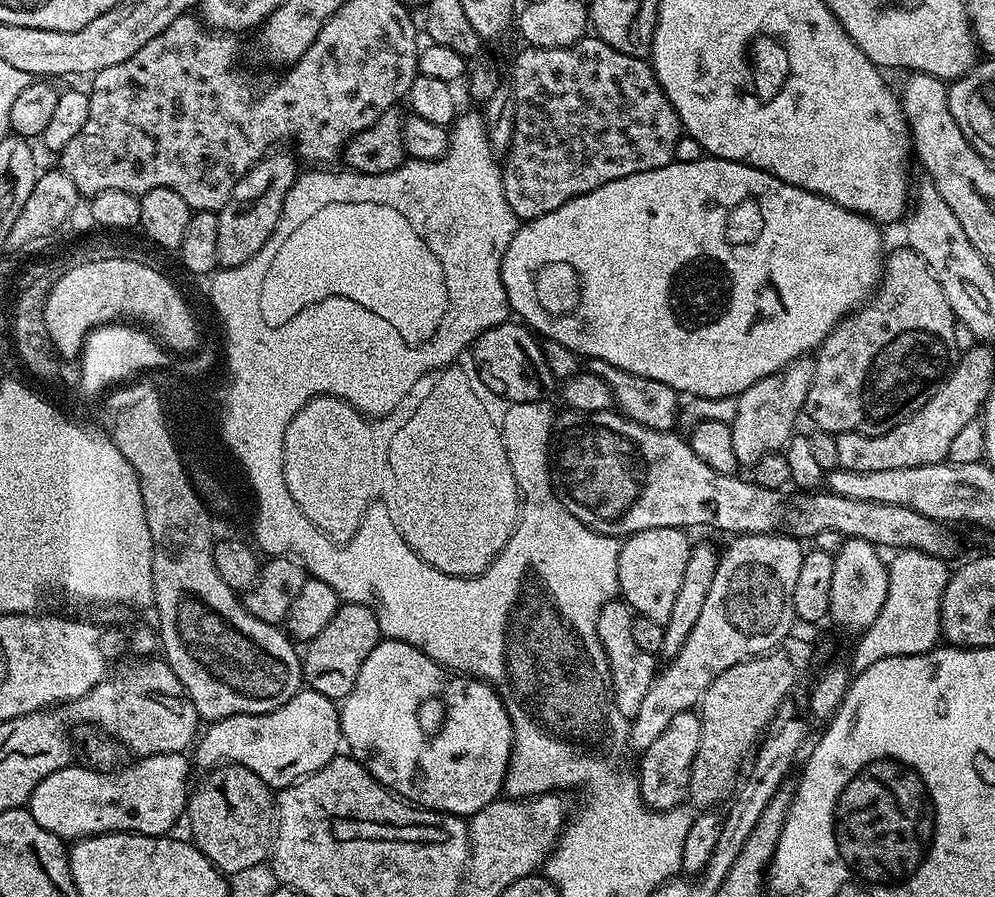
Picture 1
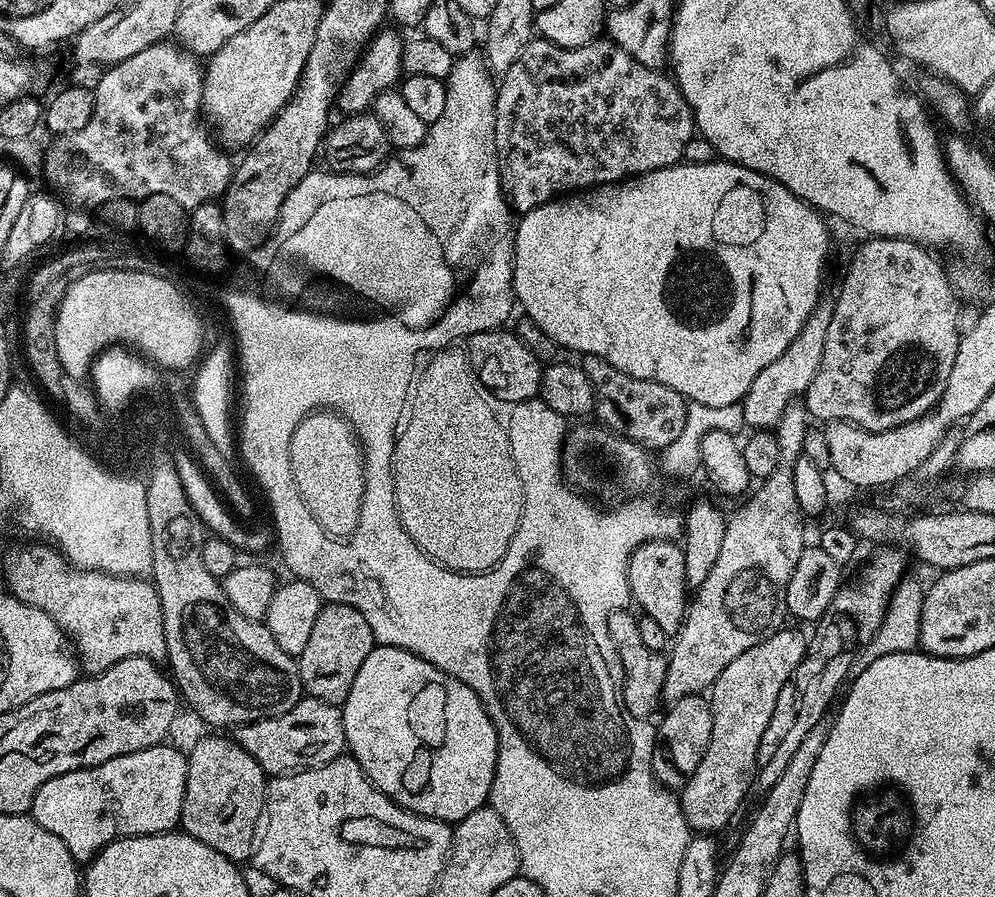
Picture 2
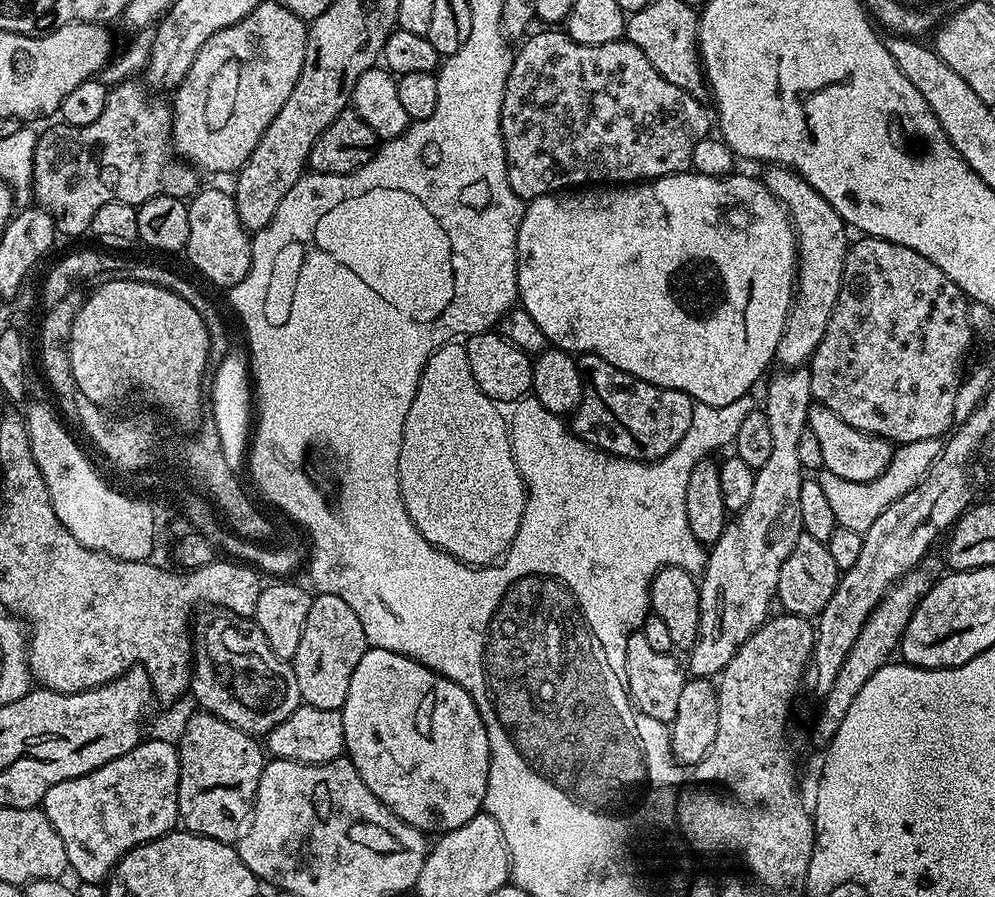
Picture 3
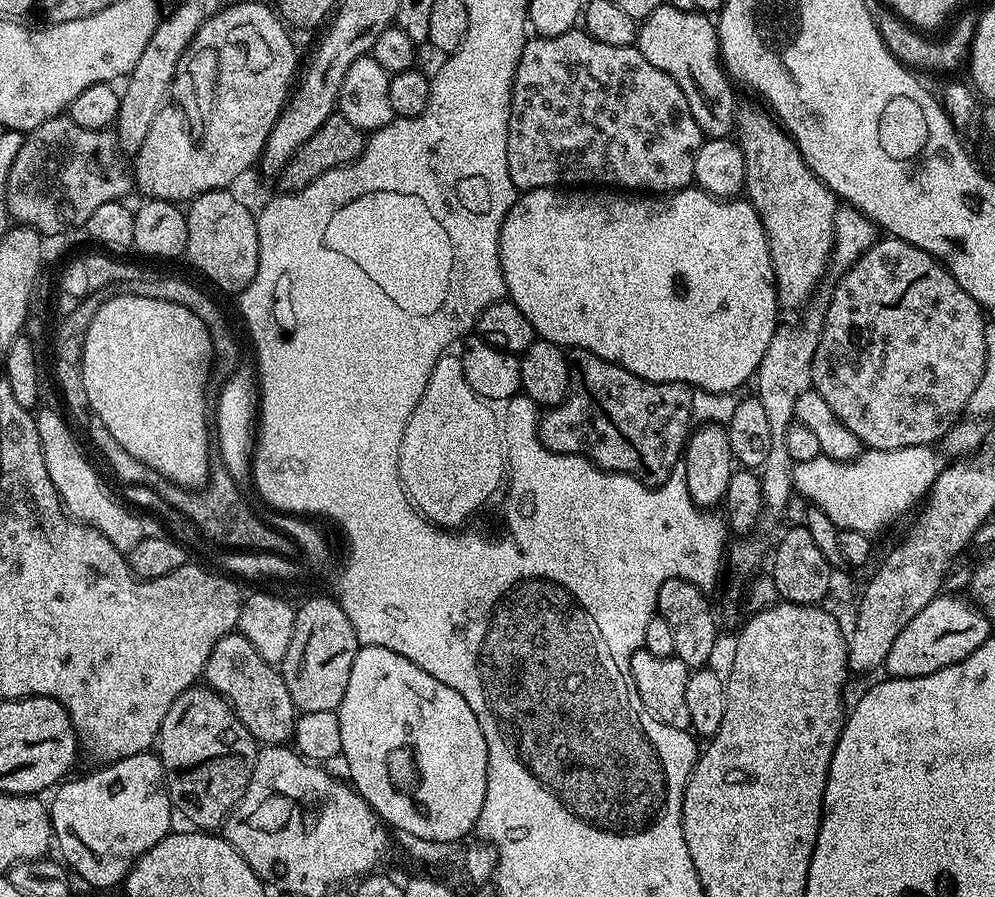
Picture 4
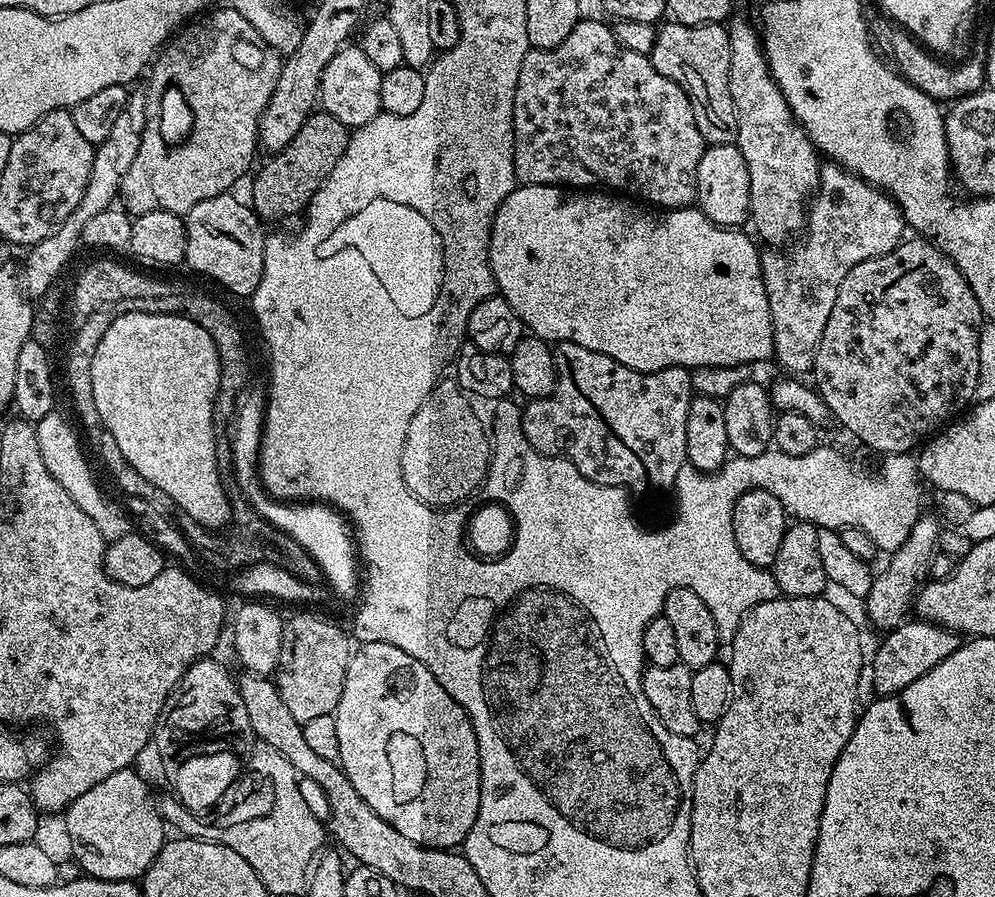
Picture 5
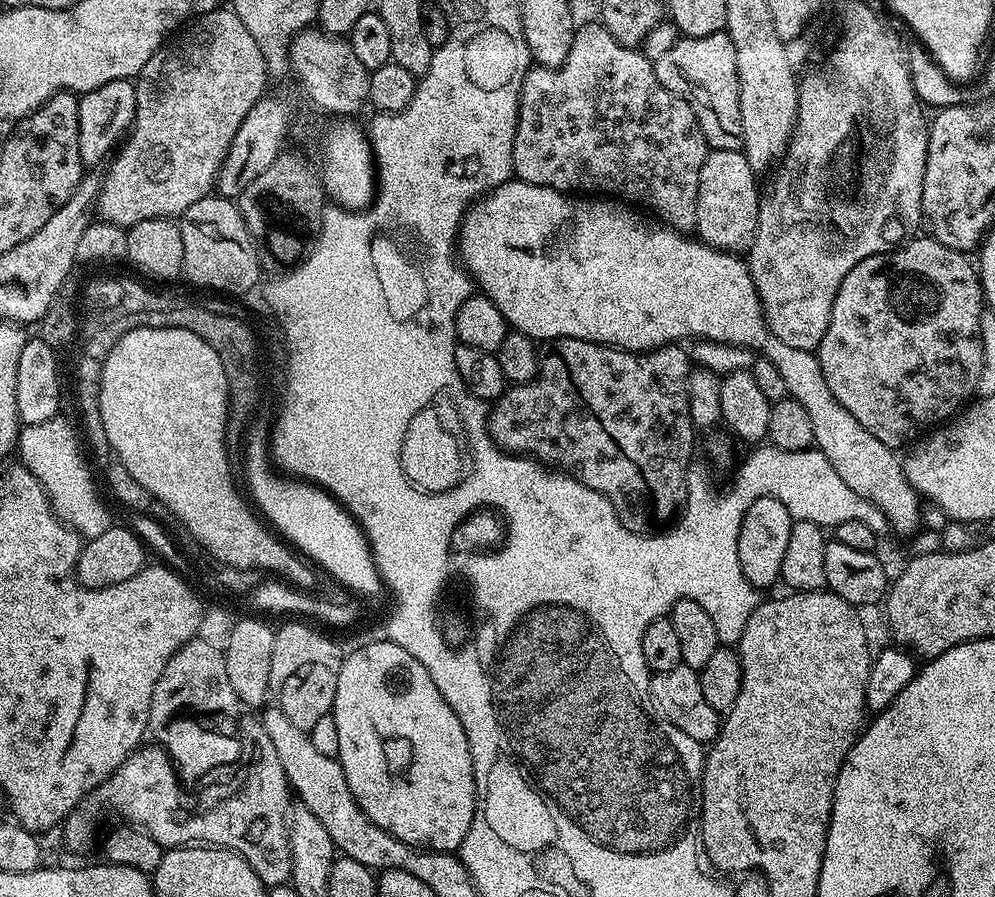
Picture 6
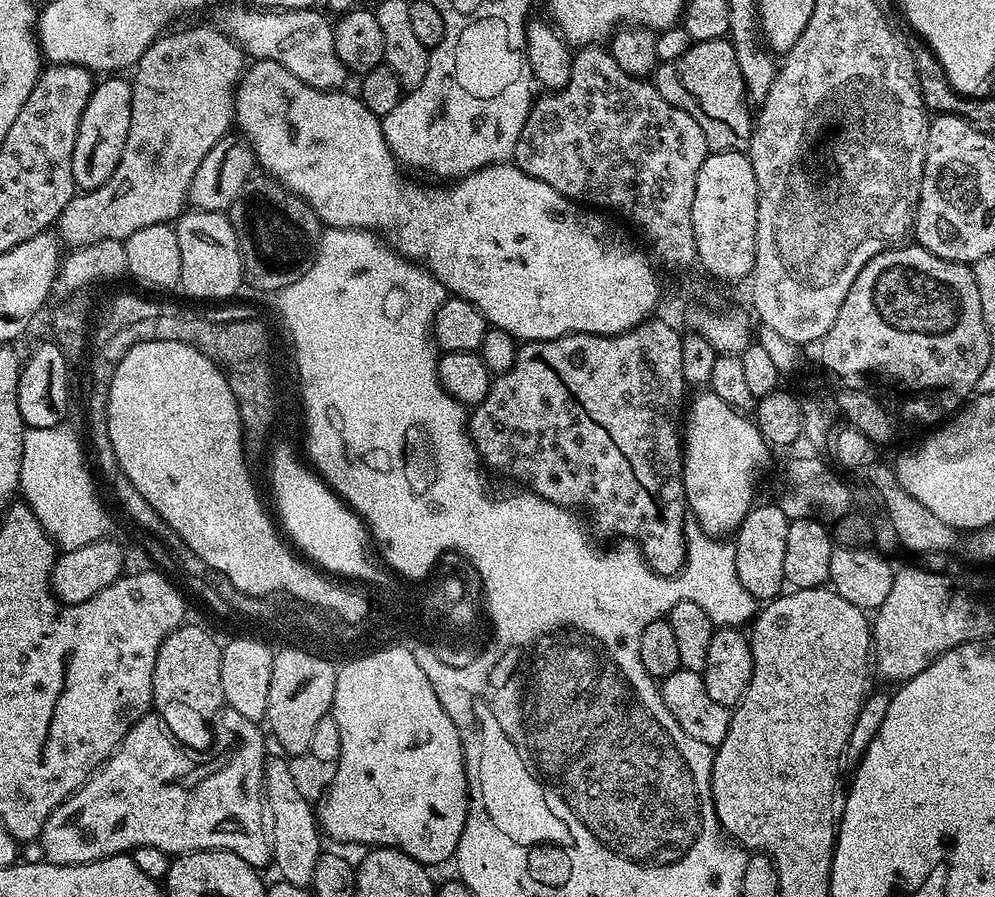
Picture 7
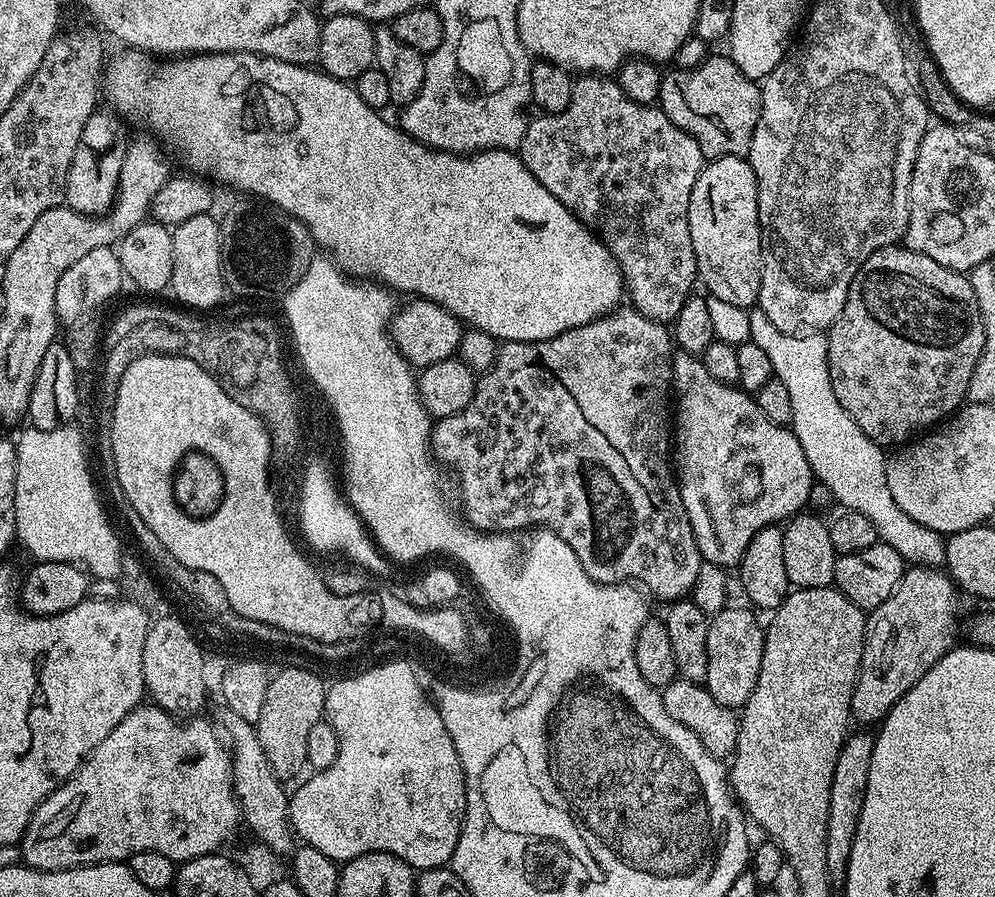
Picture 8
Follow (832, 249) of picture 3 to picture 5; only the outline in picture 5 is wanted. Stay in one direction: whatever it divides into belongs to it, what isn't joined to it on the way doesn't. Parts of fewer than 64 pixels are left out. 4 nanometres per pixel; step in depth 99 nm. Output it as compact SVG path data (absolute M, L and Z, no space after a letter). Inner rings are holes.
M736 14L727 21L726 27L730 38L730 98L734 98L734 110L738 114L738 138L735 145L742 150L742 158L746 158L746 170L750 170L748 214L751 223L756 223L755 235L761 241L764 239L768 246L784 246L796 231L799 233L805 227L806 213L813 199L812 191L820 184L821 157L772 76L768 60L764 57L764 46L760 43L757 25Z

